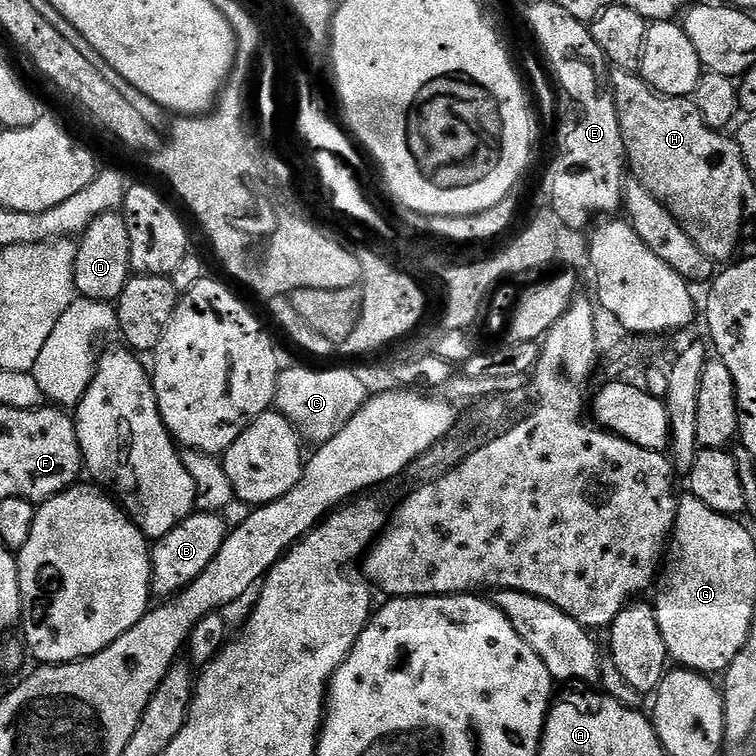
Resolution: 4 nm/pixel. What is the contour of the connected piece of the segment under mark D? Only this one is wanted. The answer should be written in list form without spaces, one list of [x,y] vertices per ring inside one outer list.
[[[119,211],[102,213],[78,236],[74,262],[76,291],[85,300],[115,302],[120,299],[122,290],[132,275],[130,234],[126,230],[124,217]]]

